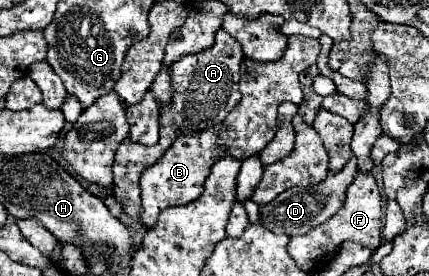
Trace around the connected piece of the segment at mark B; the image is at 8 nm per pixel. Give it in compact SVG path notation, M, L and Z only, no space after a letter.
M303 35L289 37L285 55L275 63L255 63L243 59L241 63L241 101L229 111L227 119L217 127L197 133L185 133L175 139L175 143L165 151L165 155L153 165L147 167L141 175L141 203L143 215L139 217L141 225L153 227L163 209L173 205L187 205L203 193L203 183L211 173L211 167L225 155L233 155L237 161L245 161L253 155L259 155L265 145L273 139L277 129L277 107L283 101L301 103L303 93L299 87L299 73L315 63L319 55L319 41Z

